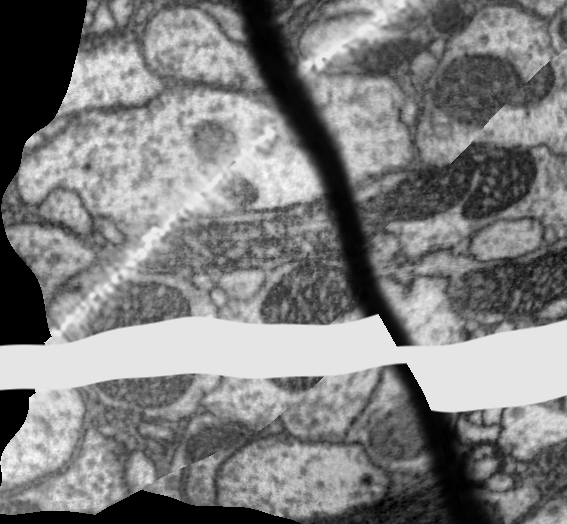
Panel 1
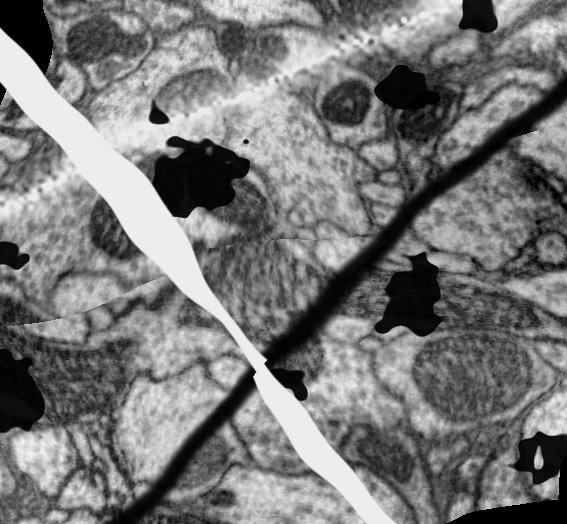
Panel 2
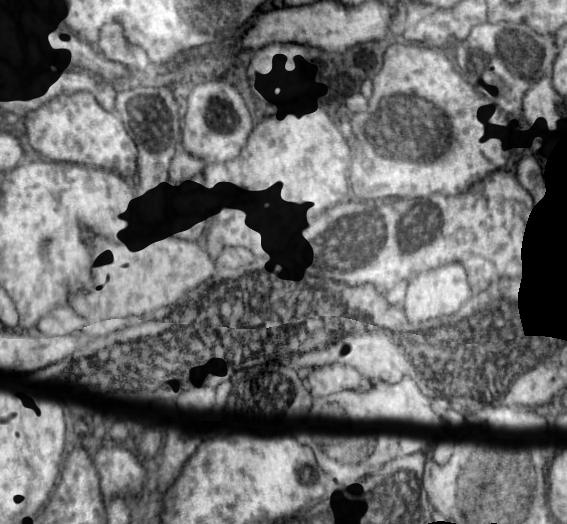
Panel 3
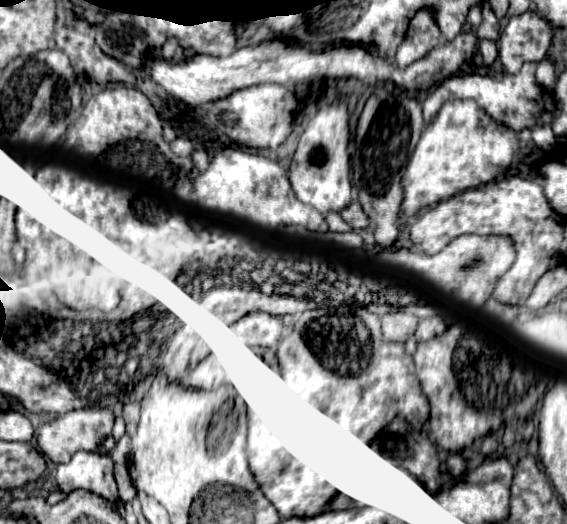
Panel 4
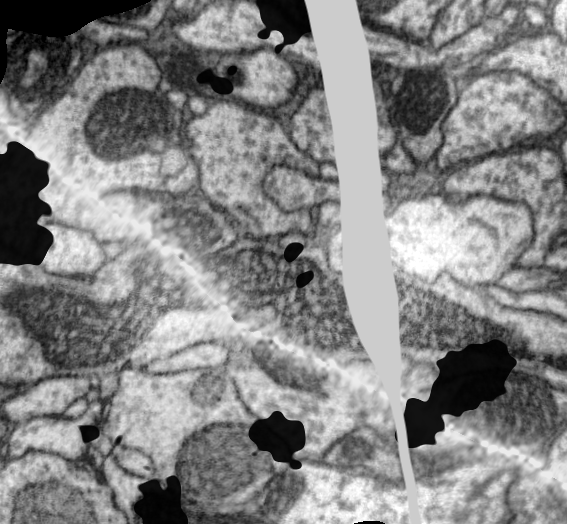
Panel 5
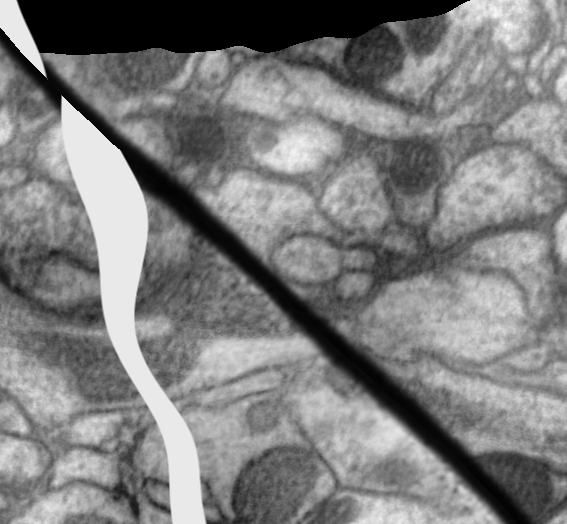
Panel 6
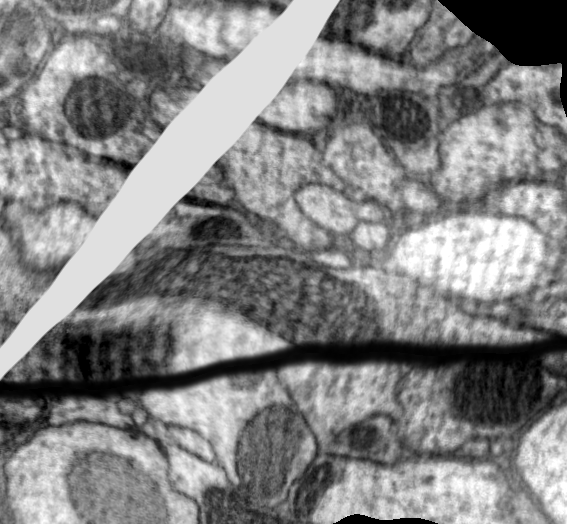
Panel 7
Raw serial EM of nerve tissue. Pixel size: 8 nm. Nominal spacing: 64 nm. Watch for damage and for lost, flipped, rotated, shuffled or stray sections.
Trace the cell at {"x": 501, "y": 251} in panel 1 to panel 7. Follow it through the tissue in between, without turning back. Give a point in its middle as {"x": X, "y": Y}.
{"x": 55, "y": 236}

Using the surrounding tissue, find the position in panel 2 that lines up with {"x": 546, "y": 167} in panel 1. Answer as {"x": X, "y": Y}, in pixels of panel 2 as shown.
{"x": 86, "y": 213}

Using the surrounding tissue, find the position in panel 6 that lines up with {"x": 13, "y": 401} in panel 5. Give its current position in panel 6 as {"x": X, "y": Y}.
{"x": 49, "y": 432}

